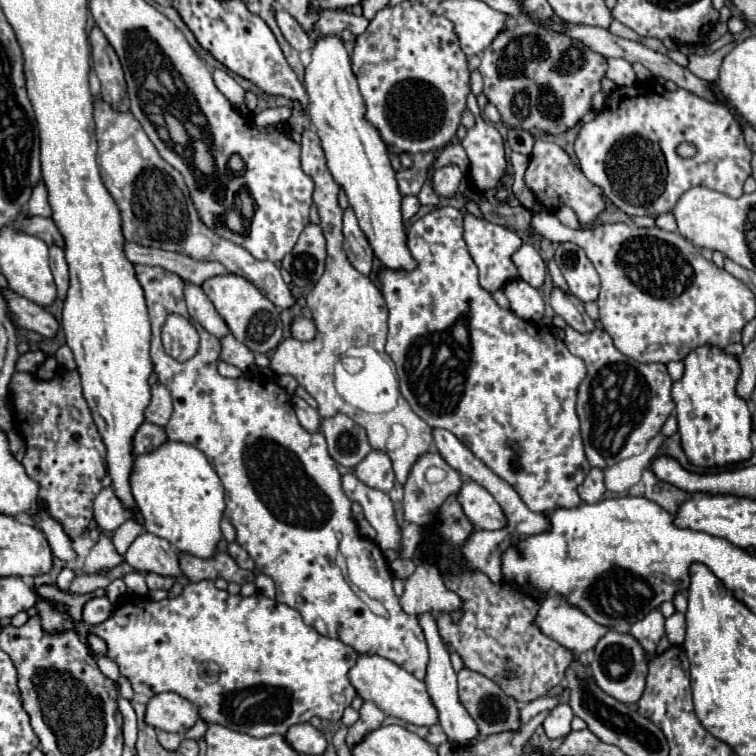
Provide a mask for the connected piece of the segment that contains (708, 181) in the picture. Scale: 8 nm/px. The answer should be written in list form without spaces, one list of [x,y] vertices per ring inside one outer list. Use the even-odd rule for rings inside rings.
[[[655,79],[637,81],[631,87],[621,87],[611,93],[603,111],[589,123],[585,123],[575,141],[575,155],[579,159],[581,171],[591,183],[597,183],[605,197],[627,215],[649,215],[659,217],[661,213],[673,211],[677,199],[691,187],[703,185],[715,191],[721,191],[729,197],[743,195],[743,183],[751,175],[751,149],[747,147],[739,123],[729,115],[727,107],[709,103],[685,89],[667,91]],[[689,141],[697,147],[697,155],[683,159],[677,155],[677,145]]]

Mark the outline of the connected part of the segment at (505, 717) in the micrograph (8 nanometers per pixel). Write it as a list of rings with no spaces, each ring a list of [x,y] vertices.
[[[467,667],[461,669],[457,675],[459,675],[459,701],[463,703],[463,707],[467,709],[467,713],[471,715],[471,719],[477,723],[477,729],[479,729],[477,737],[471,739],[469,745],[475,745],[485,737],[497,735],[503,731],[519,731],[519,707],[513,697],[509,697],[495,681]]]

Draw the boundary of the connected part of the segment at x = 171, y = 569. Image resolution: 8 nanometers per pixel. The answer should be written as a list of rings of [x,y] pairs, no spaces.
[[[141,533],[127,553],[123,555],[125,561],[137,571],[145,573],[159,573],[159,575],[175,575],[181,577],[181,569],[177,567],[177,553],[171,549],[171,545],[153,535],[153,533]]]

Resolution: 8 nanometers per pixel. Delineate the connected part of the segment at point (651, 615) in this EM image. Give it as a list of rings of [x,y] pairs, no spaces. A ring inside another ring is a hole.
[[[653,609],[641,621],[637,621],[637,623],[631,625],[631,635],[645,647],[649,659],[655,657],[657,643],[659,643],[659,639],[665,633],[663,623],[665,623],[665,617],[663,617],[661,609]]]

